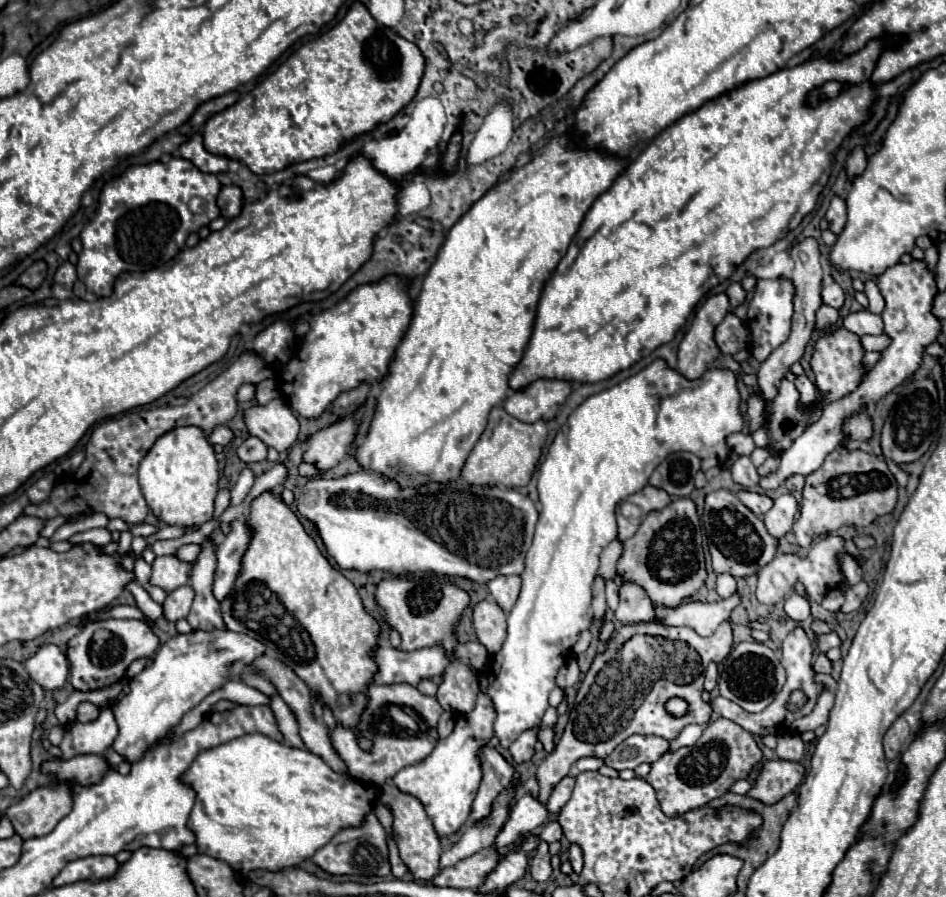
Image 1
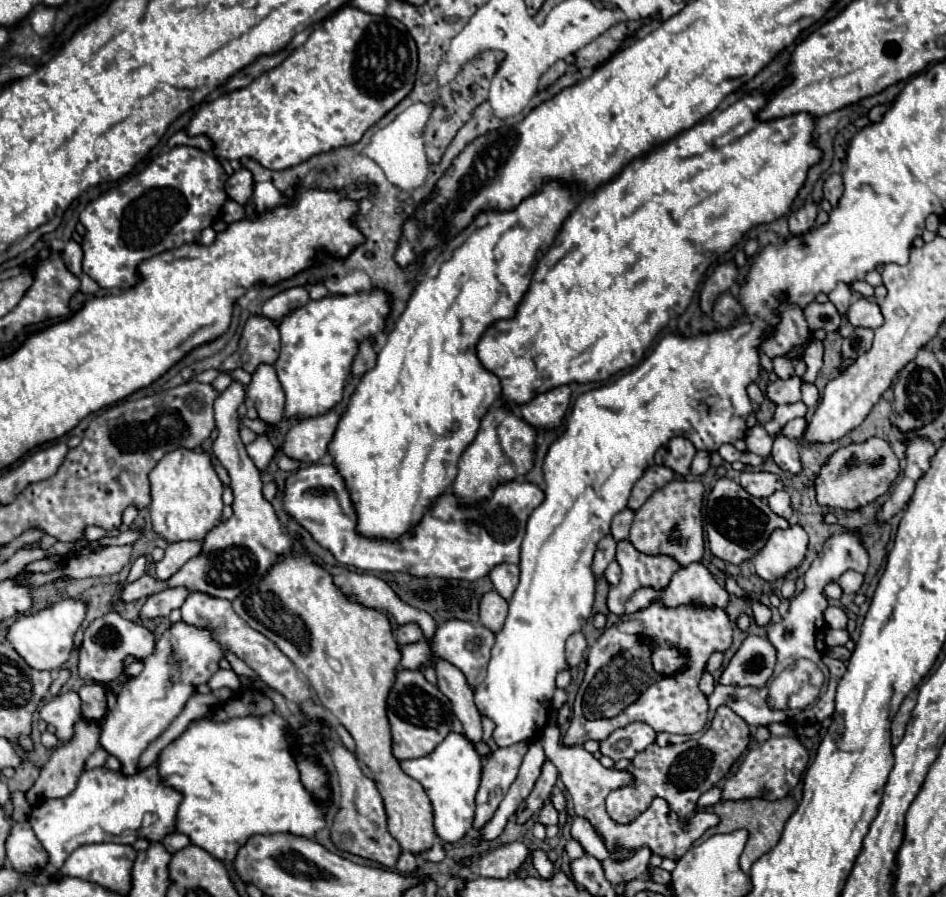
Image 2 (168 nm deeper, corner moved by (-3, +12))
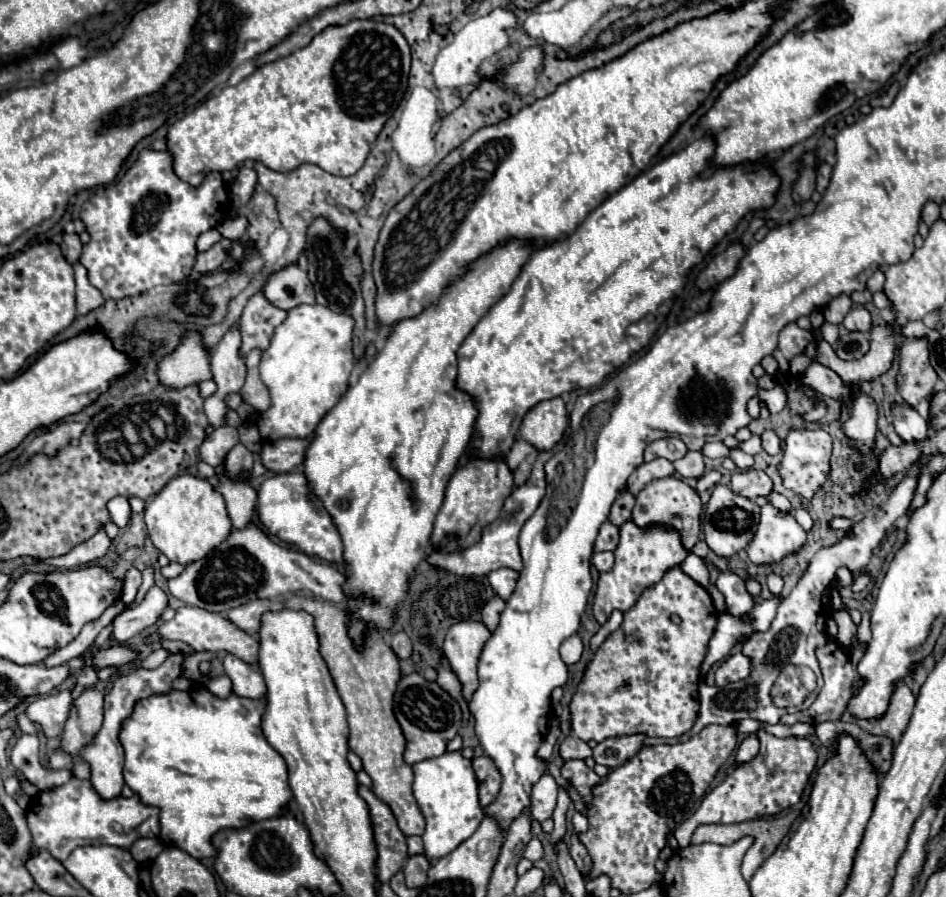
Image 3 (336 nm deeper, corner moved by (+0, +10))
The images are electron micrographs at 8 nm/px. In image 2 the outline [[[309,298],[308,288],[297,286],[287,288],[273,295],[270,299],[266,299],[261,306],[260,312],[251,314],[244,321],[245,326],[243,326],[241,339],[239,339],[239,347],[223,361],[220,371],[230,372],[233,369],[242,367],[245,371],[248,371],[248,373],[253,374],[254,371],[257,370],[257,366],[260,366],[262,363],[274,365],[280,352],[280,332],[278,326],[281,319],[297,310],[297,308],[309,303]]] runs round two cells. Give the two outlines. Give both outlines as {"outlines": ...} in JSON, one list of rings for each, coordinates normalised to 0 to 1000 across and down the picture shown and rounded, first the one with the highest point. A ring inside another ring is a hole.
{"outlines":[[[[314,319],[303,321],[289,329],[285,333],[278,337],[275,351],[290,358],[295,363],[297,356],[305,351],[305,349],[314,346],[314,343],[327,338],[327,324],[325,320]]],[[[271,349],[262,352],[258,359],[253,387],[236,402],[234,415],[256,409],[267,417],[275,406],[290,407],[294,400],[296,370],[290,358]]]]}

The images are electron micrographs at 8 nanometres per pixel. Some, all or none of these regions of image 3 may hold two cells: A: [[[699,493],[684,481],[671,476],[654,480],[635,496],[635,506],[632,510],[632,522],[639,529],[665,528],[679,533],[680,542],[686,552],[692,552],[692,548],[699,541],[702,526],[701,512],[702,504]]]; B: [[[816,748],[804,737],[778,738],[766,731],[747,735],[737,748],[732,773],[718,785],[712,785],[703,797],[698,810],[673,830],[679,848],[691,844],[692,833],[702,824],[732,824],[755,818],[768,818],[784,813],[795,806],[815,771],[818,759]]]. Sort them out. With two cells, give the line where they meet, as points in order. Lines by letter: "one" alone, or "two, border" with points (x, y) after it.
A: one
B: two, border (756, 734), (758, 740), (757, 753), (749, 760), (734, 766)

